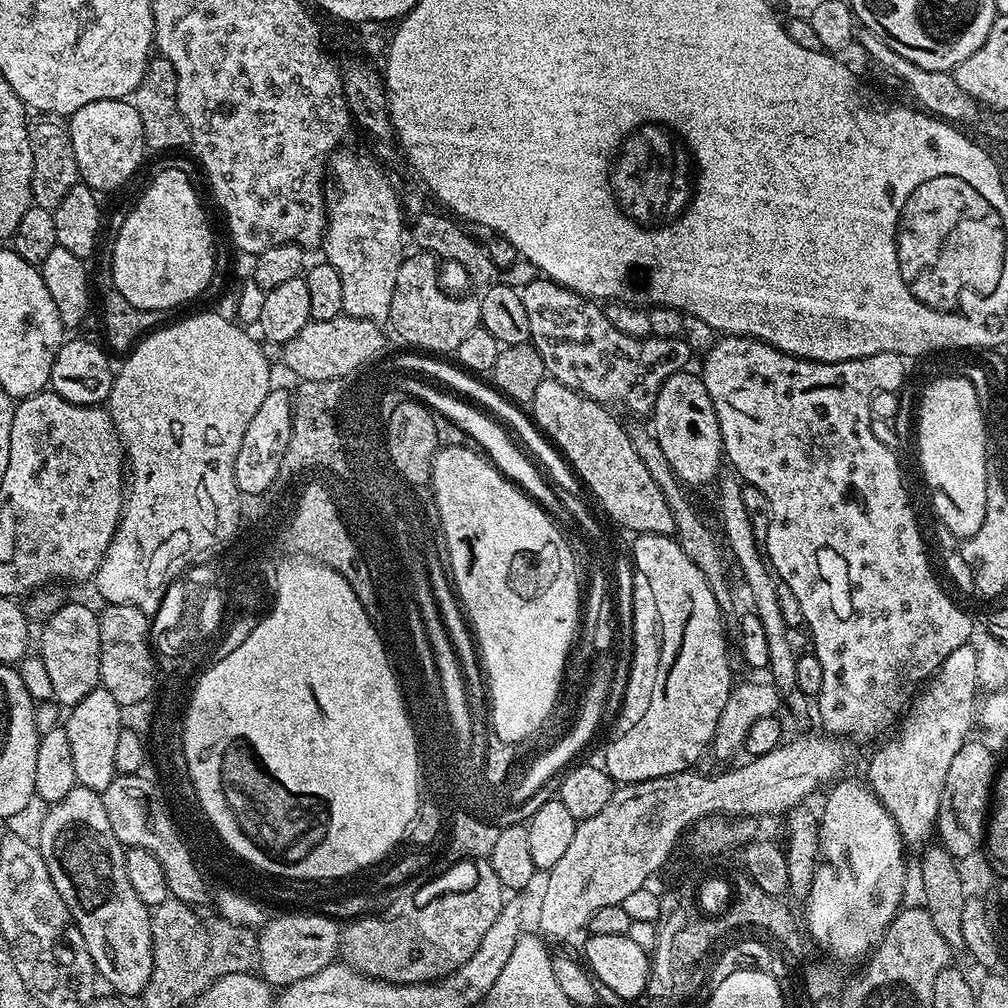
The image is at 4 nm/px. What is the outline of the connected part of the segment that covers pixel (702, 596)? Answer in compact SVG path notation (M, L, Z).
M646 532L635 537L632 544L630 557L632 559L633 569L633 614L632 629L632 648L630 647L631 664L629 666L628 685L625 688L625 694L620 706L619 712L614 717L616 725L612 728L612 737L608 740L608 745L604 748L604 760L602 767L613 782L621 784L637 784L646 782L650 778L662 778L670 774L687 772L700 760L700 755L709 751L712 739L715 736L715 728L718 726L718 720L722 715L723 707L726 704L727 696L731 694L734 687L732 680L732 668L728 665L728 644L724 641L724 624L722 613L702 570L686 558L686 550L682 550L680 543L672 536L659 536L653 532Z

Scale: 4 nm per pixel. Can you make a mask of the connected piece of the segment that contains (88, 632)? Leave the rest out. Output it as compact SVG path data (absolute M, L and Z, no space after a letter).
M64 602L55 614L47 617L43 625L45 628L40 632L38 655L46 665L46 671L54 689L52 700L65 709L70 710L75 704L82 702L86 694L101 687L99 621L95 607L92 609L84 604Z

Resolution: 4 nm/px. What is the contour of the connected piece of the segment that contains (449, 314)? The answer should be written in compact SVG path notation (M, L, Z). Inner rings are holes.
M416 250L405 255L402 266L398 270L398 282L394 284L394 298L390 302L388 320L396 327L396 332L413 349L424 354L452 354L456 347L470 335L470 330L480 327L480 301L475 295L452 295L440 285L440 269L438 260L429 252Z

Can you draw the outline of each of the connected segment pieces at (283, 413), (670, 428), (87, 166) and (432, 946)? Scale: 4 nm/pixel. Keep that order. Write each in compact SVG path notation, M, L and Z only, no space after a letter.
M280 386L273 387L266 394L262 406L258 406L254 418L250 418L250 426L246 426L246 434L242 434L242 446L238 446L238 458L234 458L234 482L236 491L245 497L255 498L266 488L268 481L275 476L276 464L281 454L290 444L292 429L292 396L284 393Z
M685 370L666 378L662 384L662 390L658 390L654 410L650 417L652 433L658 438L658 446L662 446L662 454L666 454L666 462L674 470L674 474L681 484L708 484L721 475L720 460L725 459L724 443L722 442L722 430L718 426L718 414L714 414L714 402L710 402L710 394L706 390L703 379L696 376L692 370Z
M127 99L99 100L82 106L82 110L72 113L68 129L74 142L74 158L78 162L80 180L97 194L122 187L144 160L146 145L142 118L138 118L138 110Z
M486 863L477 868L478 882L466 893L442 894L426 906L408 906L397 916L377 914L353 919L342 932L342 952L348 955L347 963L357 972L391 984L427 984L458 970L478 950L486 930L490 930L506 903L506 889L498 874Z

